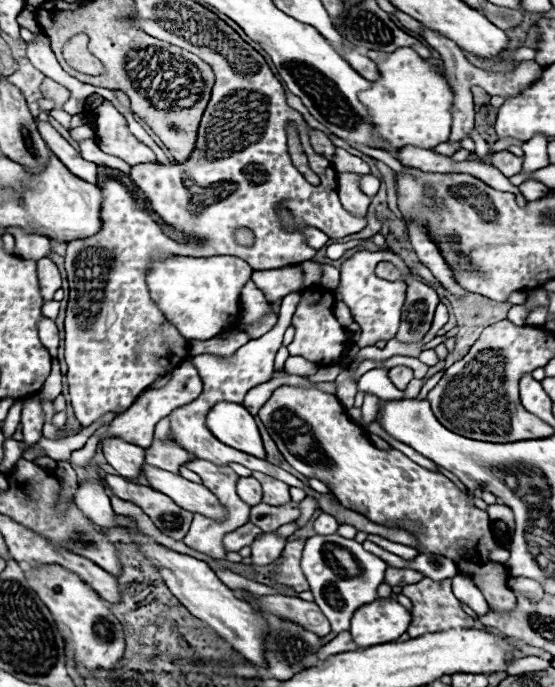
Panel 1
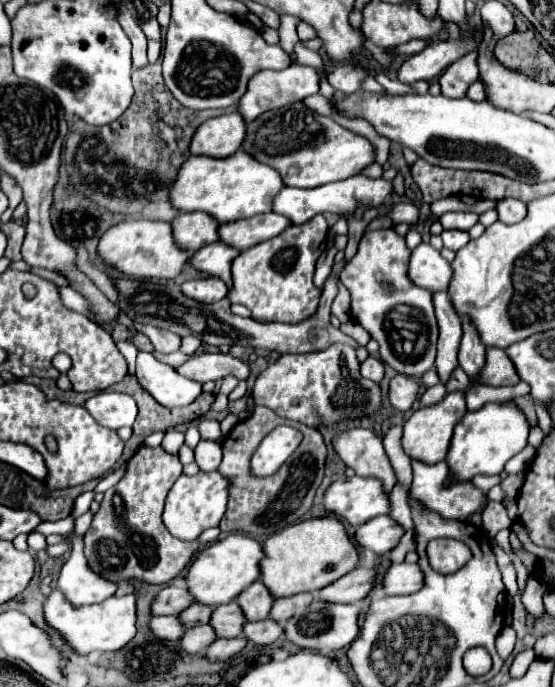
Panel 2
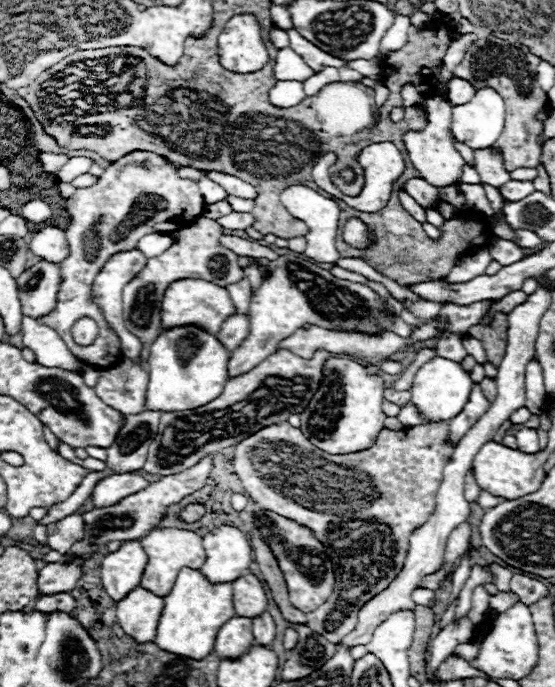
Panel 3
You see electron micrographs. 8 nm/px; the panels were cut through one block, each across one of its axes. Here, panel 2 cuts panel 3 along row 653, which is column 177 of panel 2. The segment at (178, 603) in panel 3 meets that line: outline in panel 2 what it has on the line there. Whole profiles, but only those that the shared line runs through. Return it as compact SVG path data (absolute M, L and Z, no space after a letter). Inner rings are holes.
M234 152L228 158L190 156L170 186L170 204L180 212L206 212L218 222L234 222L272 210L272 198L282 188L280 174L256 162L250 154Z

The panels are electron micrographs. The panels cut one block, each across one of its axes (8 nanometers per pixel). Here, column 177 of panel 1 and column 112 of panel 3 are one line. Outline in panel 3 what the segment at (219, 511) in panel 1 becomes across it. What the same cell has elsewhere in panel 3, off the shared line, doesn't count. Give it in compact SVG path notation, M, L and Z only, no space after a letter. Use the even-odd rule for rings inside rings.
M124 472L124 474L112 474L104 480L100 480L92 492L94 506L110 506L116 504L120 498L126 498L126 494L136 494L138 490L146 488L150 482L144 480L140 474Z

